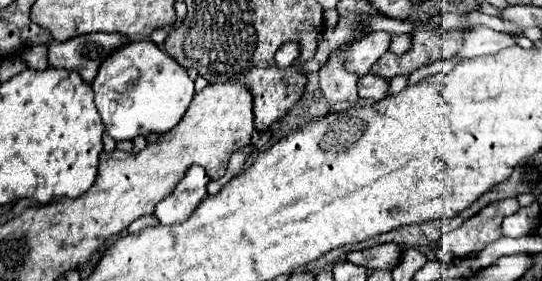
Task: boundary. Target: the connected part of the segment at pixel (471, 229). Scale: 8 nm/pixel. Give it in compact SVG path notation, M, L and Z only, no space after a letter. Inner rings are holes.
M515 199L495 201L483 207L475 217L467 219L459 229L441 237L439 247L449 251L457 259L465 259L471 253L479 253L485 245L501 237L501 223L507 215L515 213L519 203Z

